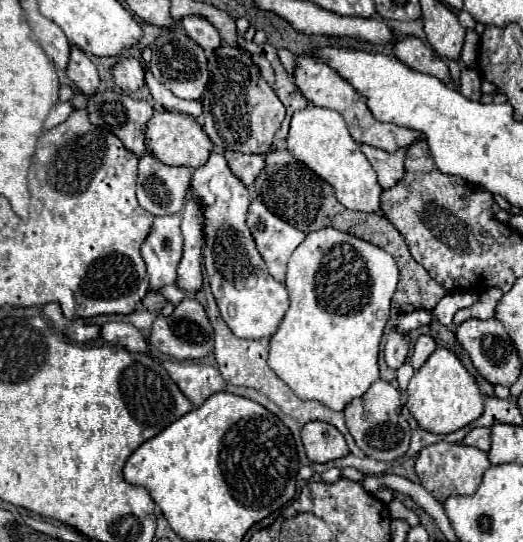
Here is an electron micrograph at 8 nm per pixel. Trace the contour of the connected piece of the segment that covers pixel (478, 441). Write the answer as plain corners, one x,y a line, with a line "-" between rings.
475,428
475,430
471,430
465,436
463,444
475,446
475,448
479,448
483,452
489,452
489,446
491,446
491,430
489,428

